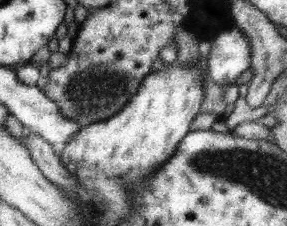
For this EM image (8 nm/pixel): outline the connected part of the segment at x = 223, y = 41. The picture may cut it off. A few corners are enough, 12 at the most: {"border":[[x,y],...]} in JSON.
{"border":[[238,27],[209,45],[206,74],[235,83],[251,67],[252,46]]}

